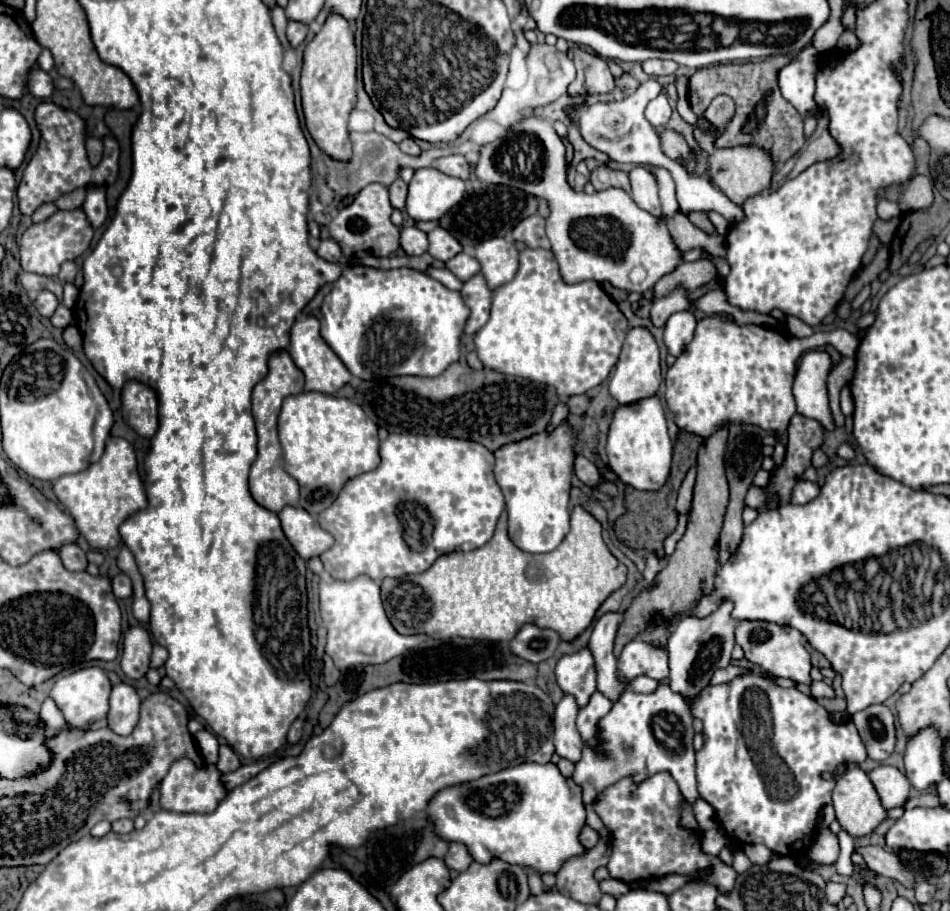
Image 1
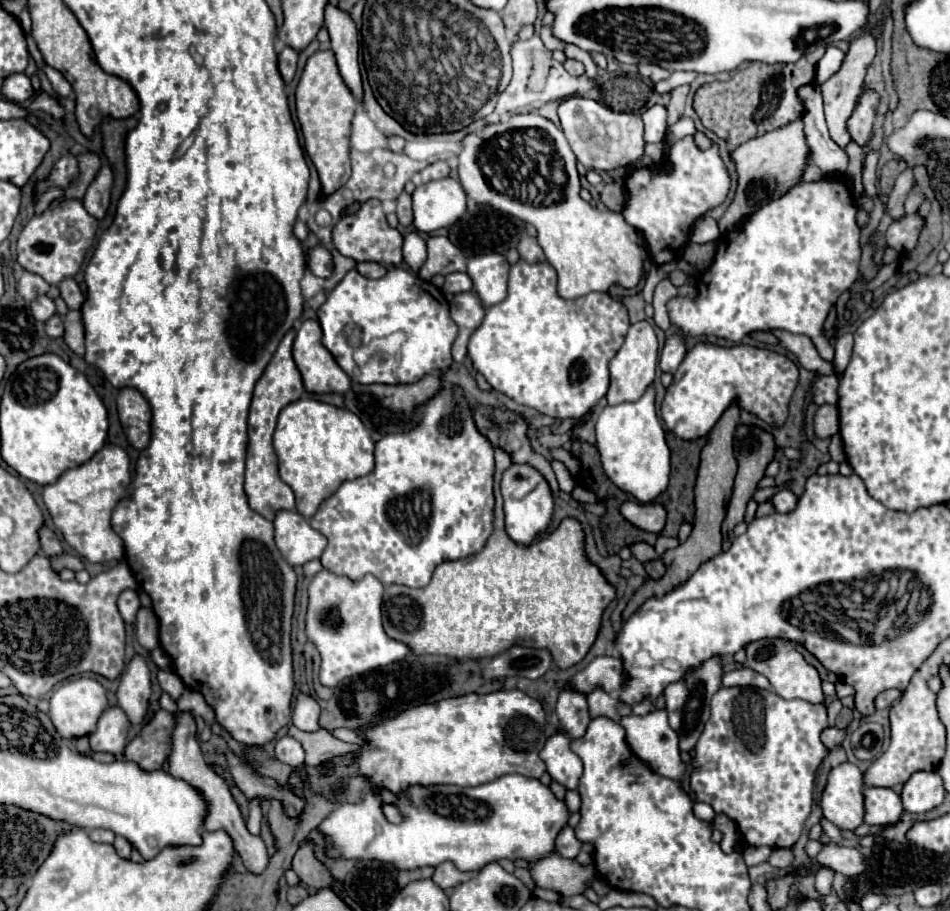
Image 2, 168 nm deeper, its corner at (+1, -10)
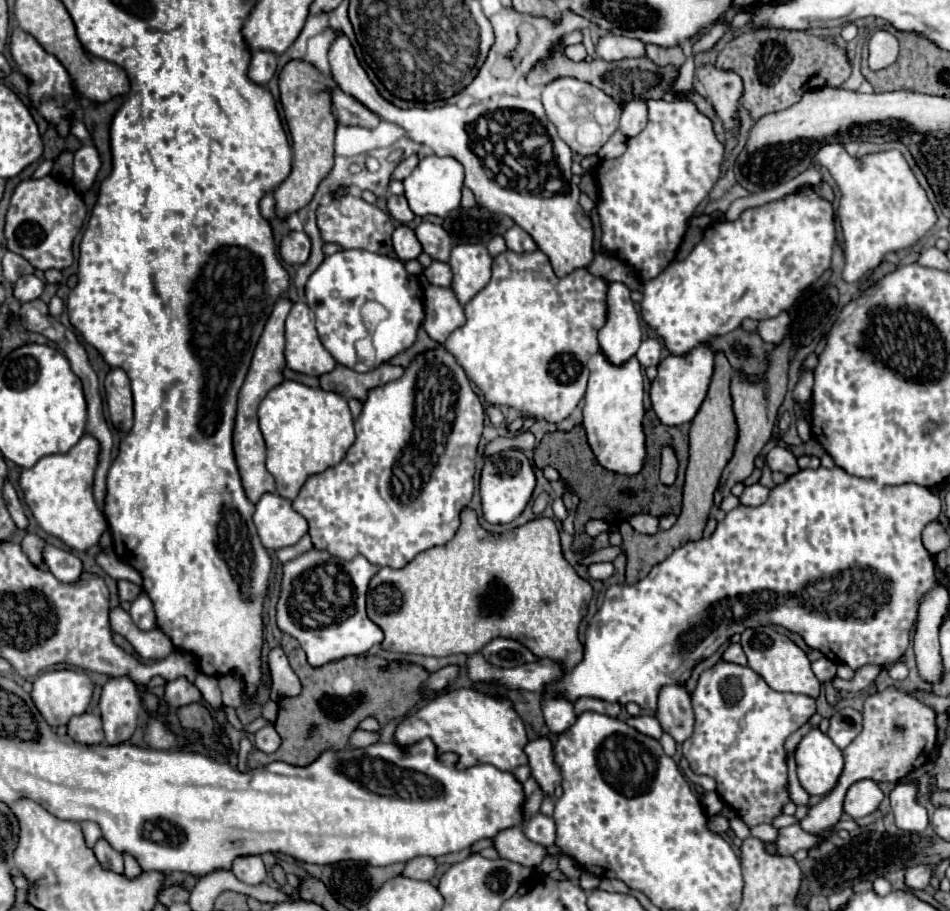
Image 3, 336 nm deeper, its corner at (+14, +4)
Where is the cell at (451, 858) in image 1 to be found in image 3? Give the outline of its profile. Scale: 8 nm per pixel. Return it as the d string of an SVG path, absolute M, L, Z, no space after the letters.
M418 856L414 860L410 860L404 868L404 876L406 878L414 878L414 880L430 880L436 872L436 862L434 858L428 856Z

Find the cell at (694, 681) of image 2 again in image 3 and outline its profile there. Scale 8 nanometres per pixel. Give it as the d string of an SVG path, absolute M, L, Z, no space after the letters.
M664 686L658 696L658 720L678 744L690 738L694 728L694 712L686 686Z

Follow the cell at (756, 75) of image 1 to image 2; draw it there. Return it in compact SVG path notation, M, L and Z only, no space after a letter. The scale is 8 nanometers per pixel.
M819 46L815 52L805 54L799 62L793 64L761 64L753 62L747 68L739 70L727 82L707 82L695 92L693 108L699 114L699 120L705 128L727 128L725 140L733 146L739 146L751 138L763 136L765 132L787 126L803 116L803 106L797 100L797 88L815 80L815 64L823 56L825 46Z

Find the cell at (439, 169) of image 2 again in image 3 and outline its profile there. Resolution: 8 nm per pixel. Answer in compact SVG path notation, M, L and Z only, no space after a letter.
M410 156L410 158L402 160L396 166L396 170L392 172L392 180L404 180L406 176L410 176L410 172L416 168L416 164L418 164L418 156Z

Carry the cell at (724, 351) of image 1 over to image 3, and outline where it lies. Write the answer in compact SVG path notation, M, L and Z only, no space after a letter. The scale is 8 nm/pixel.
M696 346L684 356L668 356L658 364L658 376L651 383L649 396L656 416L666 426L678 426L692 422L702 400L706 398L708 384L714 371L714 351L708 346Z

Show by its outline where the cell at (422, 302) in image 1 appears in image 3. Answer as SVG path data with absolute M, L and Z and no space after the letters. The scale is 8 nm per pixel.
M340 250L332 256L326 256L306 282L306 304L316 316L316 330L320 340L324 348L334 356L334 360L348 368L358 364L354 344L366 336L366 324L360 320L360 308L368 300L380 302L390 312L390 316L378 324L374 344L376 364L384 364L410 348L416 340L418 326L424 320L420 280L408 274L404 264L396 258L366 250Z

